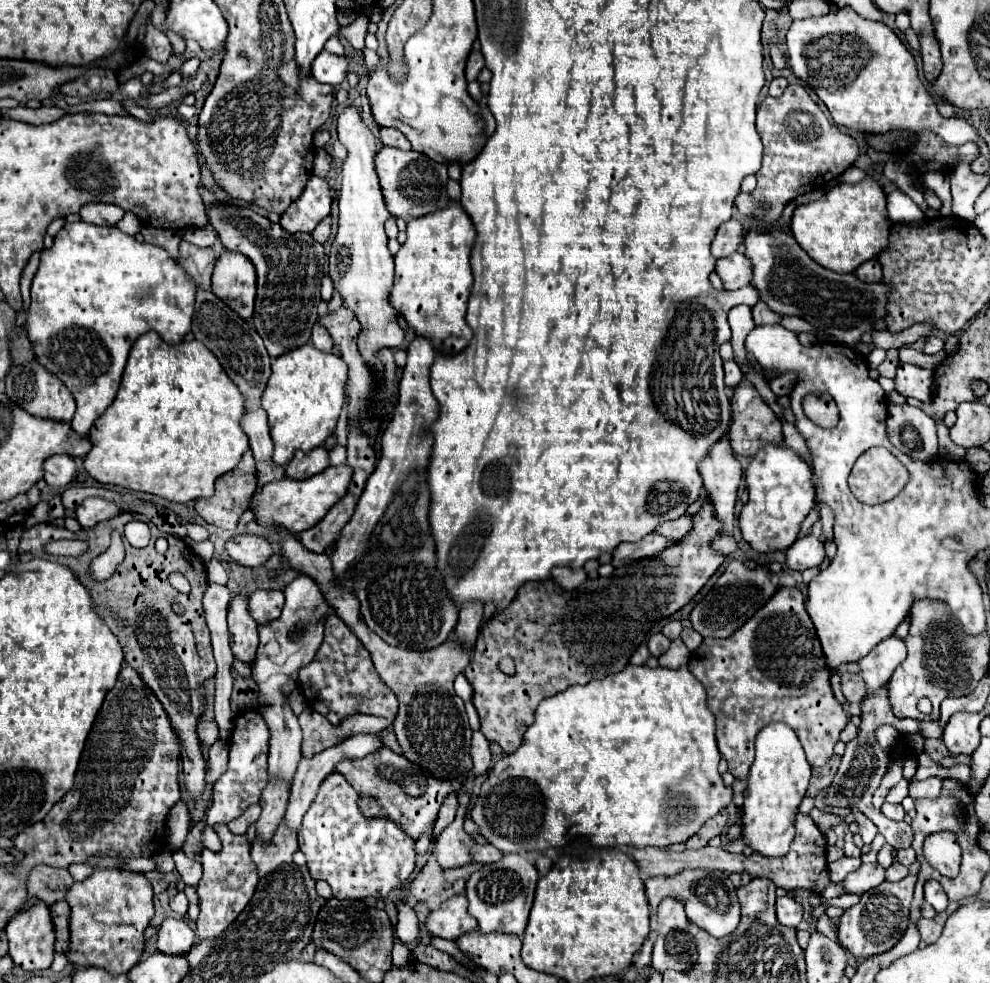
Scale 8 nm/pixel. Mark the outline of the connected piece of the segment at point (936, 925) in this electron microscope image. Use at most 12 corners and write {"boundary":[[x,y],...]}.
{"boundary":[[949,902],[935,918],[917,922],[921,940],[927,944],[939,938],[947,920],[961,902]]}

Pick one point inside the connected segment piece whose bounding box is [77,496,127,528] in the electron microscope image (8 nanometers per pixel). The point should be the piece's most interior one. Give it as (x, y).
(92, 510)

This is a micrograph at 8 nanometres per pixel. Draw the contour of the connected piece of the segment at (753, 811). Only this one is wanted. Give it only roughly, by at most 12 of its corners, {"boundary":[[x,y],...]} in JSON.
{"boundary":[[787,724],[757,734],[743,838],[783,856],[811,766]]}

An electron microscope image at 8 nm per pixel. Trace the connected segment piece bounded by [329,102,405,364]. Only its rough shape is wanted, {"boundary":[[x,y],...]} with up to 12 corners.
{"boundary":[[353,102],[329,276],[363,324],[361,356],[405,338],[377,138]]}

